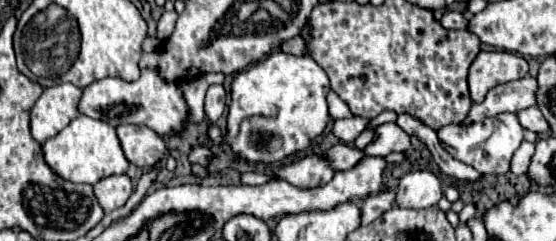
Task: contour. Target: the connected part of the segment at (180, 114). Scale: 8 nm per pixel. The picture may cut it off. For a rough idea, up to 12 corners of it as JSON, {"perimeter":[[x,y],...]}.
{"perimeter":[[180,81],[90,83],[80,113],[112,127],[178,135],[188,123]]}

